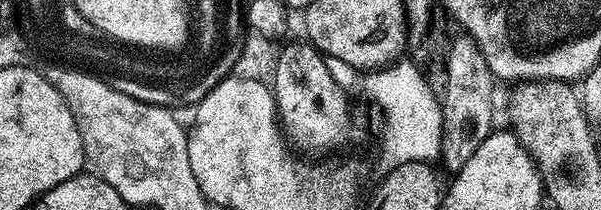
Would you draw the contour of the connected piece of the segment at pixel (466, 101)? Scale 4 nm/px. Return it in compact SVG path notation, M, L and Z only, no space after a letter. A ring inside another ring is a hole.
M460 36L451 46L445 68L445 88L441 90L443 112L443 142L440 163L449 174L462 170L486 136L493 131L493 85L495 79L483 54L473 39Z

